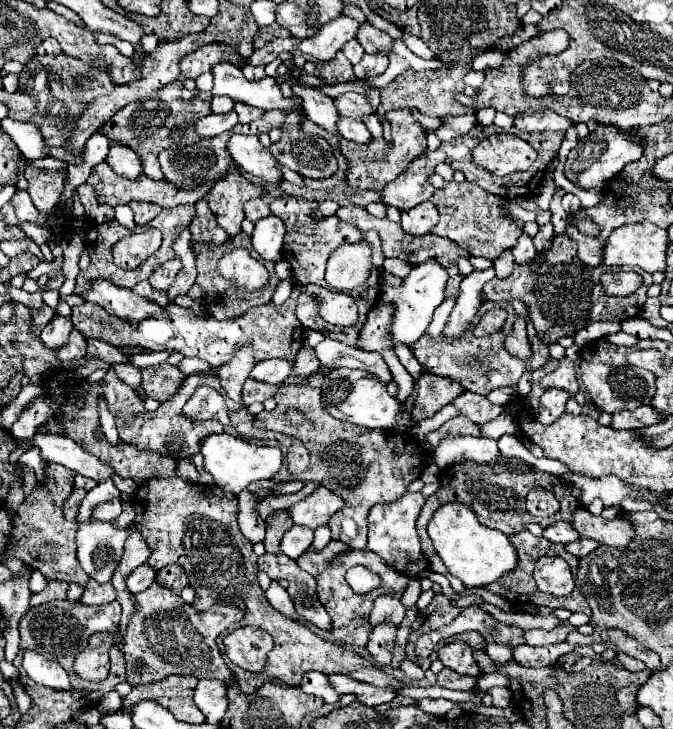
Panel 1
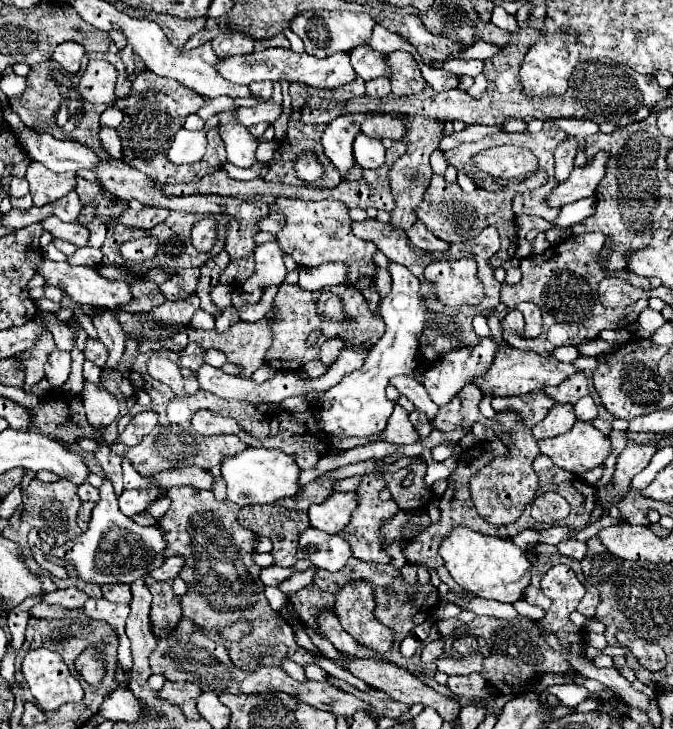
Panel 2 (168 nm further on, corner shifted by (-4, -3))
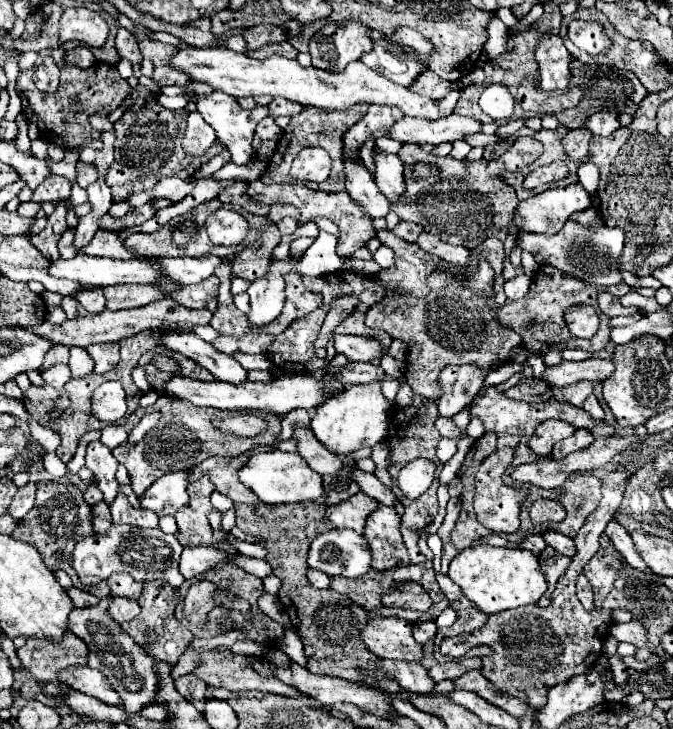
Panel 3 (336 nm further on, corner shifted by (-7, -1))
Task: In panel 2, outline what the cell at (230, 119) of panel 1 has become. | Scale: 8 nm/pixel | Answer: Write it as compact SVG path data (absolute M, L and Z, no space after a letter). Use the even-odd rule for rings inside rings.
M265 101L265 103L255 103L253 107L239 109L237 111L237 121L245 127L251 127L255 123L269 123L273 125L283 113L283 103L275 101Z

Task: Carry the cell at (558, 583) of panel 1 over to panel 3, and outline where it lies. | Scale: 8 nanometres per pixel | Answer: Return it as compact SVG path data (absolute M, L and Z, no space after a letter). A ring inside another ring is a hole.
M614 469L602 477L602 501L598 503L594 513L586 517L584 527L578 531L576 539L578 541L584 539L584 541L578 543L578 553L572 557L572 563L566 569L566 573L558 579L558 585L552 593L552 603L546 609L538 609L538 605L526 605L518 609L506 609L498 615L490 615L486 625L474 633L444 639L439 652L442 655L450 654L453 658L461 658L474 645L480 643L490 645L494 649L494 655L486 659L486 667L482 667L482 675L490 683L494 683L494 687L498 687L500 691L522 699L534 709L546 703L546 695L550 687L570 681L574 675L582 675L582 671L588 671L602 655L602 643L612 619L610 619L610 611L606 609L586 611L582 607L580 599L576 597L576 577L582 573L582 567L598 551L600 547L598 539L604 533L606 523L614 517L614 511L622 503L630 475L632 471L628 469Z

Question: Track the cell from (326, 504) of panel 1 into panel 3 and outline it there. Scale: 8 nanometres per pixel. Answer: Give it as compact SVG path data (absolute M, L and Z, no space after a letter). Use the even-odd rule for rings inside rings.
M358 491L356 495L346 499L346 503L326 507L326 519L330 519L336 529L352 529L362 533L366 517L376 509L376 505L376 499L370 499L366 493Z

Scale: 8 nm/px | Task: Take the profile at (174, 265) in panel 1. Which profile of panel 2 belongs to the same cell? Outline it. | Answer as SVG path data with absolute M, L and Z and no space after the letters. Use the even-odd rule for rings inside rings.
M183 269L171 281L163 283L159 289L167 301L181 301L197 293L199 277L201 277L199 269Z

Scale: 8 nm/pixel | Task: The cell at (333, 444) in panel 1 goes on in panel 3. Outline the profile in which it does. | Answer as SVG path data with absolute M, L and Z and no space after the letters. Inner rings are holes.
M378 503L378 507L370 513L370 519L366 519L362 535L370 543L370 553L374 555L374 569L382 571L410 563L398 527L400 515L394 511L394 507L386 507L382 503Z

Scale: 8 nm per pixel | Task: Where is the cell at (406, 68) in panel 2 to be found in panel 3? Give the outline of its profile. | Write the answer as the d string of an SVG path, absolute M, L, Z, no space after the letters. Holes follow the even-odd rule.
M426 69L426 71L422 71L422 75L418 75L418 79L414 79L410 89L418 95L426 95L430 99L440 99L440 97L446 97L446 93L450 91L450 83L442 81L432 69Z

